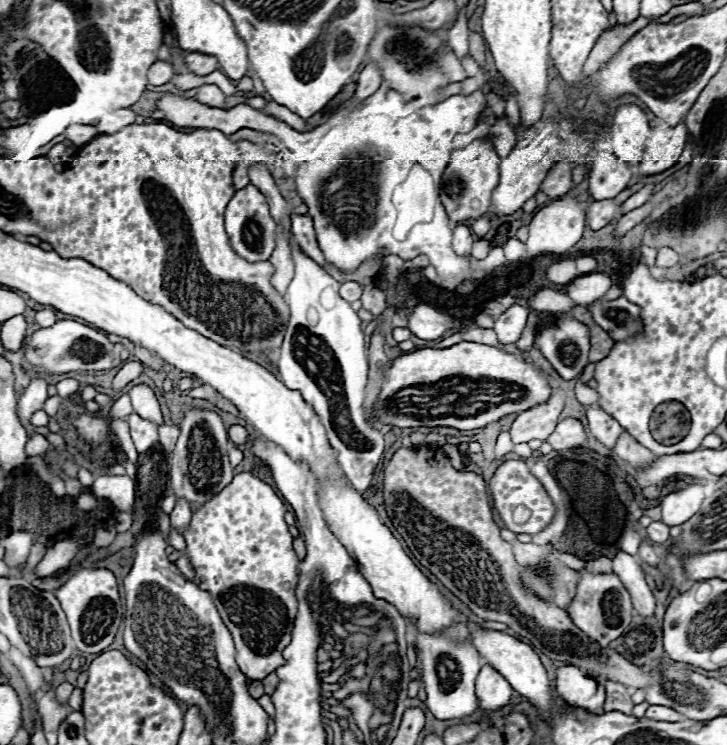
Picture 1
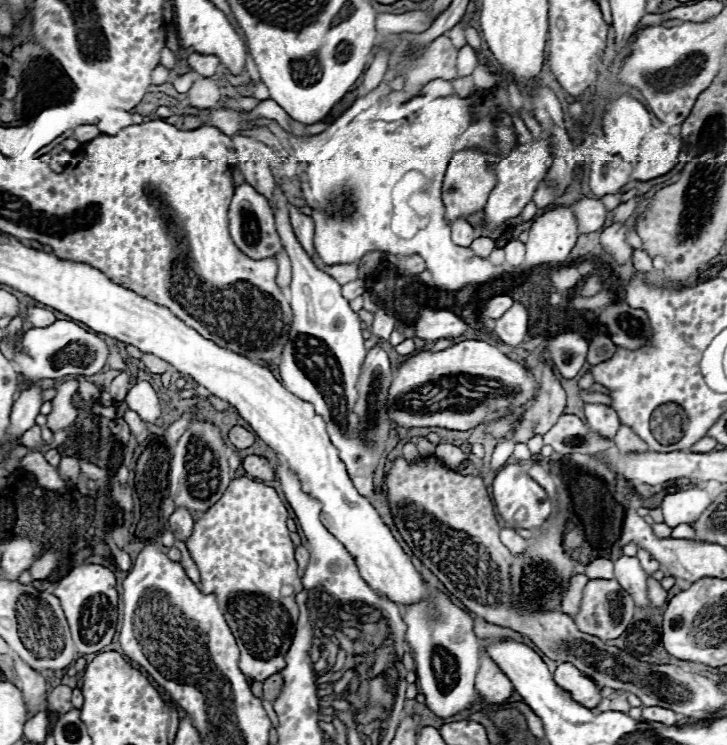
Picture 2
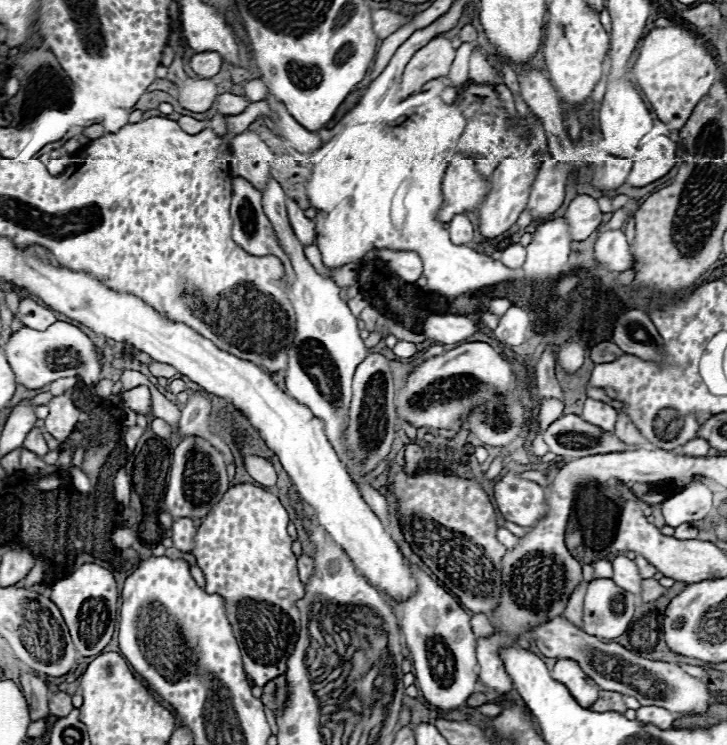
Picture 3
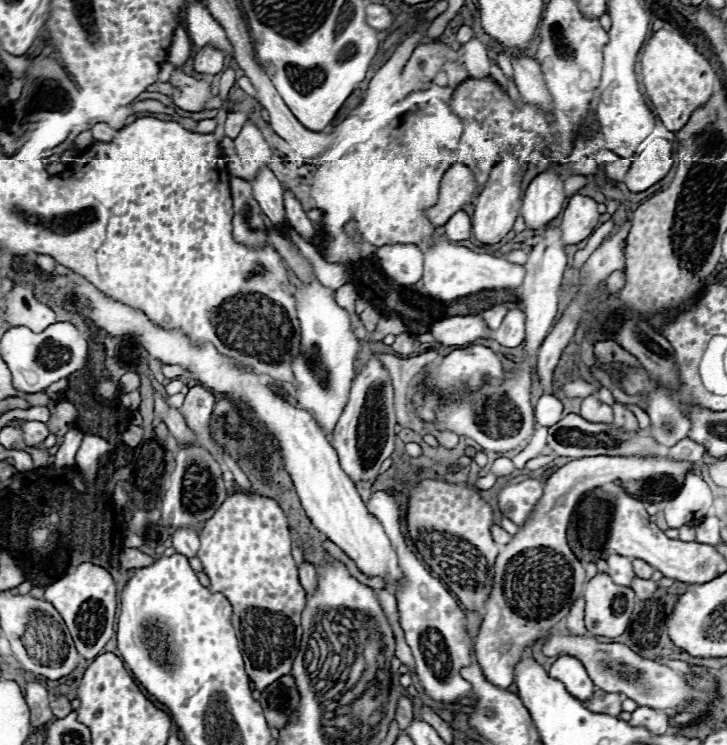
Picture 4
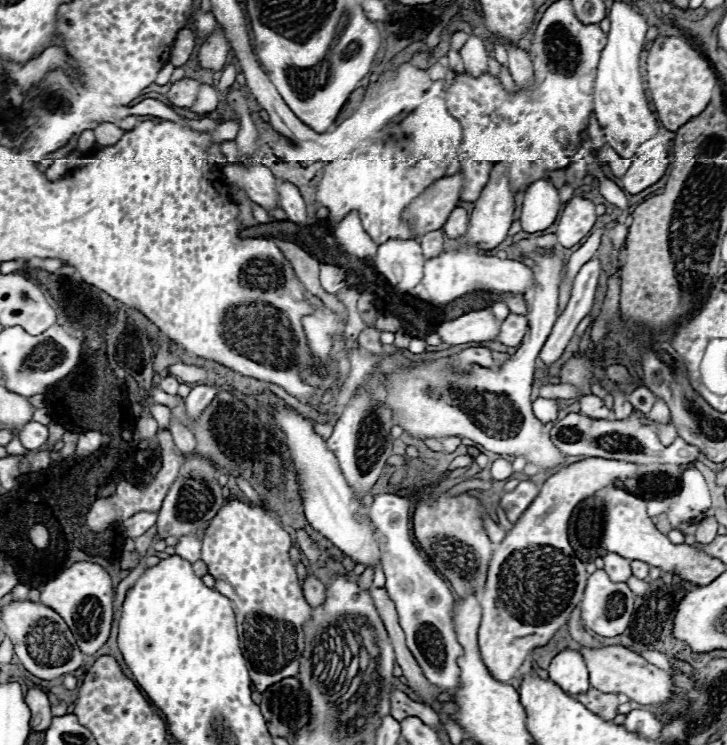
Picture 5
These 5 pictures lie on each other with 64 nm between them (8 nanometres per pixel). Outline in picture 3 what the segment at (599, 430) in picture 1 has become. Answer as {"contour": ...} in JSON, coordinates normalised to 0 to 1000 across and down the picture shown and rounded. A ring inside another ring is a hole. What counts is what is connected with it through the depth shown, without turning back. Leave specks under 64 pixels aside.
{"contour":[[[806,534],[803,540],[803,550],[801,550],[801,561],[817,572],[825,572],[831,574],[834,580],[842,580],[845,577],[845,569],[847,569],[847,550],[831,540],[823,540],[823,537],[814,537],[814,534]]]}

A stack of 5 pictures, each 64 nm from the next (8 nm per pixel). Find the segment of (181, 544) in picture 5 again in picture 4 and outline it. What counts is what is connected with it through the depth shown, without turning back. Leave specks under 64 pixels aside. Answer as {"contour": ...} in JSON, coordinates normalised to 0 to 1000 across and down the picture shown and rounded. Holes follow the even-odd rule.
{"contour":[[[253,709],[245,711],[239,717],[239,736],[245,744],[253,744],[256,749],[267,749],[272,736],[275,736],[275,725],[272,725],[272,714],[264,709]]]}

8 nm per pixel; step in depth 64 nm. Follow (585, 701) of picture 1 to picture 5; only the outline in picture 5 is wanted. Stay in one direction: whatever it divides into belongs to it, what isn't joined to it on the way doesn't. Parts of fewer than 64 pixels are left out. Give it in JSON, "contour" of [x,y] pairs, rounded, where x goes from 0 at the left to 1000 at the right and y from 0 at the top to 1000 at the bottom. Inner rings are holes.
{"contour":[[[776,870],[757,889],[757,913],[762,913],[781,932],[801,932],[812,923],[806,889],[801,878],[787,870]]]}

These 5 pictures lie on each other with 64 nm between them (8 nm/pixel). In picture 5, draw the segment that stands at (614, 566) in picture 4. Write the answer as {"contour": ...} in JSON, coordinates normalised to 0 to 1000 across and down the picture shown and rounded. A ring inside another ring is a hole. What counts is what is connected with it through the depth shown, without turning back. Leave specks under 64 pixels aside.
{"contour":[[[836,741],[831,746],[831,765],[836,768],[836,773],[845,781],[861,781],[869,773],[867,770],[867,752],[861,752],[845,741]]]}

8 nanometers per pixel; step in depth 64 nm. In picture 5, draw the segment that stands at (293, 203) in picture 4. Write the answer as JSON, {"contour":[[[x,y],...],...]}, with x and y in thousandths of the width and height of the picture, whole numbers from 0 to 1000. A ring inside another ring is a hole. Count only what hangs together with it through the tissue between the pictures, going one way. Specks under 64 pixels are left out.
{"contour":[[[382,244],[382,266],[385,266],[385,279],[393,285],[393,293],[399,298],[407,298],[413,303],[424,301],[418,266],[402,244]]]}

